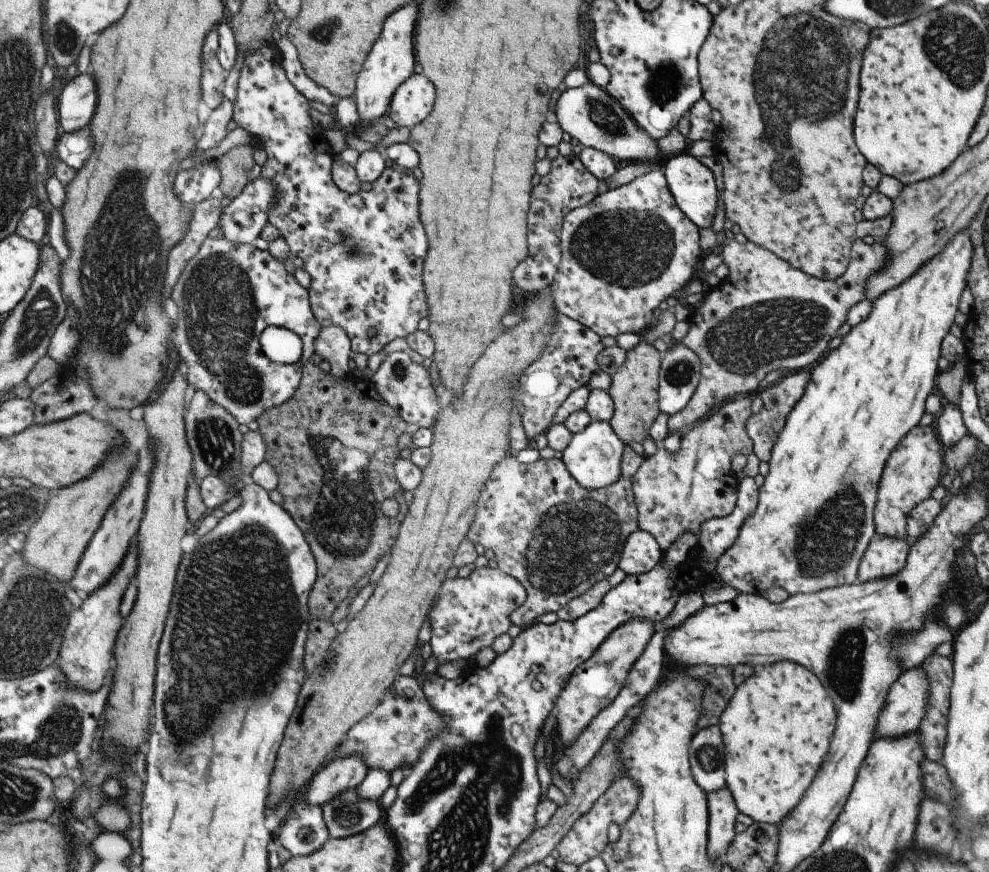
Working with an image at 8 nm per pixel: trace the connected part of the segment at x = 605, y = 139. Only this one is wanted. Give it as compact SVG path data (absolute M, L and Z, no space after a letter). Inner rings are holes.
M591 82L583 86L565 88L555 102L553 116L559 128L569 134L570 138L575 138L584 147L591 147L605 153L618 165L651 163L657 158L656 140L637 126L637 123L612 96Z

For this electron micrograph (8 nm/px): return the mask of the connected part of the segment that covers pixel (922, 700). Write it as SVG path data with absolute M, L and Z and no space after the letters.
M921 664L911 668L911 670L903 671L901 676L891 684L891 688L885 696L885 702L883 702L879 716L877 716L873 739L887 738L887 740L893 740L893 738L899 738L903 734L917 731L919 724L921 724L921 718L925 714L927 698L929 698L929 682L927 682L925 672L921 670Z

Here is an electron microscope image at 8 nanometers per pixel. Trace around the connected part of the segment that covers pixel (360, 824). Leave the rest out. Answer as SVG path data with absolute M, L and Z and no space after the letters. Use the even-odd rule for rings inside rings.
M355 788L345 790L335 798L327 800L320 809L329 837L334 839L359 834L374 826L381 818L379 802L361 800Z

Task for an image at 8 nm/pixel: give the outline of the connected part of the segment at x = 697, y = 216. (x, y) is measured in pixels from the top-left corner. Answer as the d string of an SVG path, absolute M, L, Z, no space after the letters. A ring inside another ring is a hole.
M689 152L675 154L675 156L667 159L664 163L664 177L667 181L671 196L673 196L673 200L679 207L679 210L681 210L698 229L711 228L719 196L711 171L699 162L699 160L693 158Z

